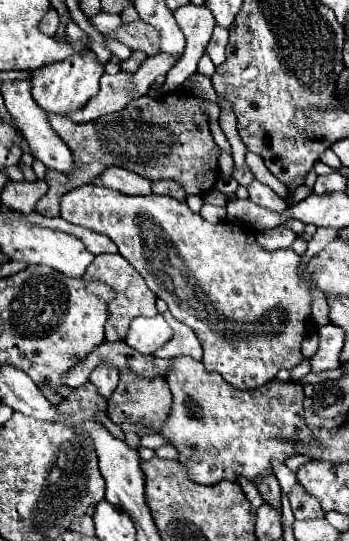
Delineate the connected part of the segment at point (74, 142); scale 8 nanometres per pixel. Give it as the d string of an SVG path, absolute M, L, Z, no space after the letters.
M176 89L156 99L144 95L122 111L104 115L84 125L76 125L68 117L56 113L48 113L48 121L60 139L72 149L78 173L64 177L58 171L46 171L50 191L36 205L36 211L44 217L58 217L60 197L64 193L90 183L96 175L110 167L124 167L150 181L172 179L182 185L188 195L204 195L218 179L220 147L212 139L208 115L204 113L202 103L188 89Z

